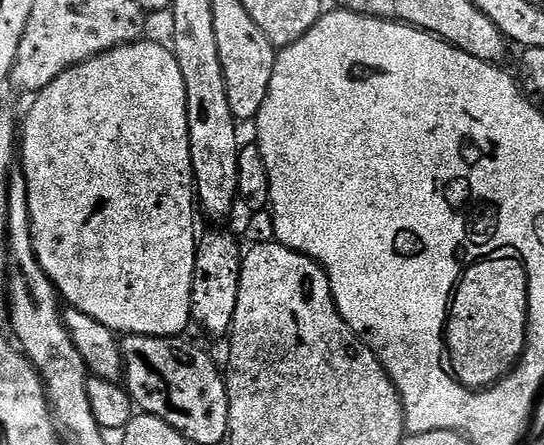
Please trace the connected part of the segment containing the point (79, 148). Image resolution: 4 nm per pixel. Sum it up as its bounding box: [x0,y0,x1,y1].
[20,43,198,337]

